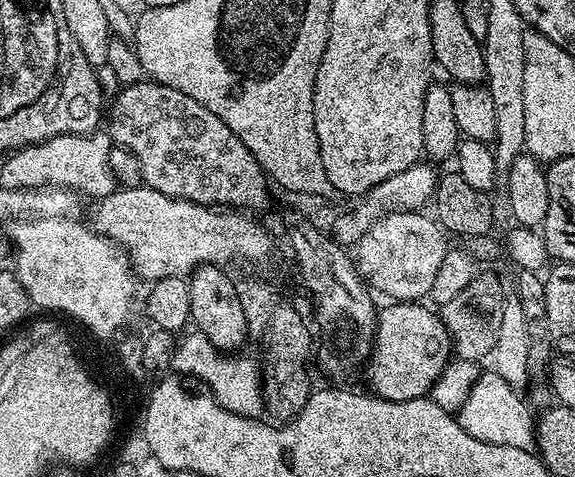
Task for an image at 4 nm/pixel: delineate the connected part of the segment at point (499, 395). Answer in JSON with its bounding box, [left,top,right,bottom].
[457,370,536,451]

